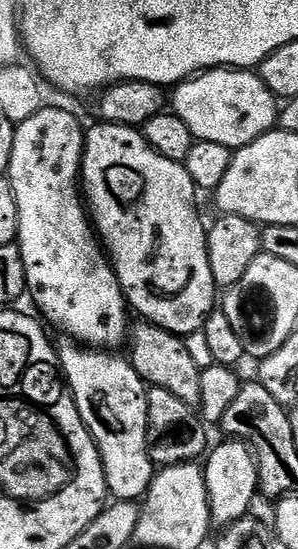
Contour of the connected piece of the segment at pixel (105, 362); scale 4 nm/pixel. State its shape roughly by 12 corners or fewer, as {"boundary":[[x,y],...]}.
{"boundary":[[60,346],[63,380],[110,494],[155,472],[147,386],[124,356]]}

